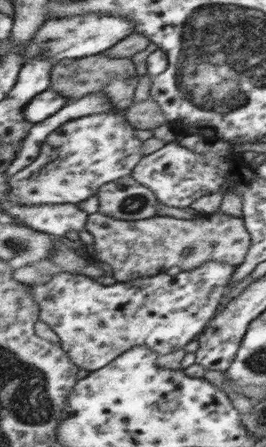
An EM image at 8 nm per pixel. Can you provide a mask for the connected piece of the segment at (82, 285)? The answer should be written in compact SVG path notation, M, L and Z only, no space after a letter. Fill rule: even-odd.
M210 261L206 262L204 265L196 267L196 269L189 271L181 270L175 276L171 276L168 272L164 272L158 273L157 275L151 277L135 278L125 283L116 282L112 285L100 284L96 282L95 279L82 274L77 275L76 273L62 272L62 274L56 274L56 276L54 276L50 282L46 282L46 284L30 285L30 293L32 293L34 301L38 301L38 305L40 305L40 321L48 324L48 326L58 335L61 346L66 353L68 353L72 363L80 369L83 368L84 370L89 370L92 372L102 369L103 366L110 364L110 362L114 361L116 357L128 352L128 350L134 348L135 346L146 345L146 347L150 347L150 349L161 355L170 354L176 349L182 349L185 347L186 344L188 344L188 342L196 336L196 334L200 334L200 332L204 330L204 326L206 326L206 324L210 324L210 322L214 320L212 316L216 314L216 306L220 304L220 300L222 300L222 296L224 296L226 288L228 288L228 284L230 284L230 280L232 280L232 274L235 274L235 267L236 266L232 265L232 263Z

